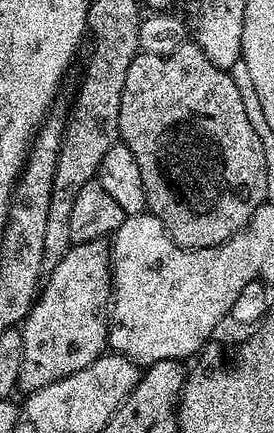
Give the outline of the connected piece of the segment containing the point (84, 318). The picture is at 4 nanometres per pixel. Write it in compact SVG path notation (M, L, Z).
M102 238L72 245L51 269L31 310L21 323L23 355L18 389L40 390L73 372L81 372L108 349L108 306L111 300L111 247Z

